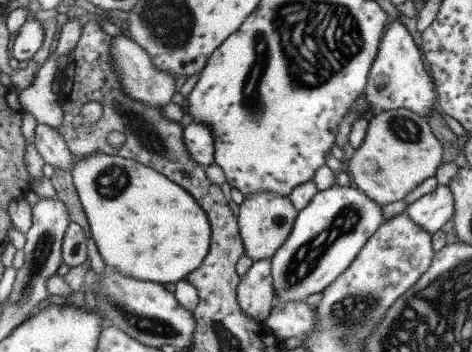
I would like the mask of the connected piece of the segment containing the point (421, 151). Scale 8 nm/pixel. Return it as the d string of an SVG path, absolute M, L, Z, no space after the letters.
M406 108L384 110L368 120L365 137L347 165L330 153L324 165L338 175L349 172L353 186L365 197L383 207L388 203L402 203L407 194L426 179L434 177L442 160L439 140L432 134L428 122L421 115Z

